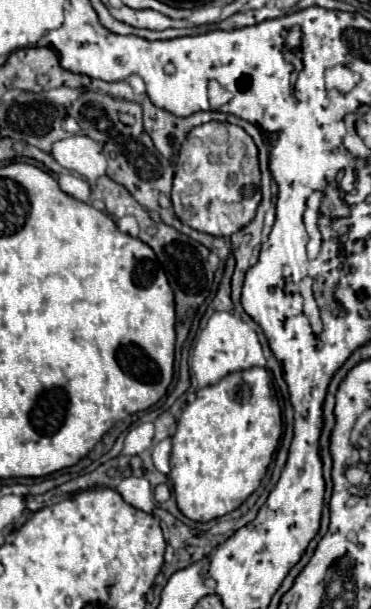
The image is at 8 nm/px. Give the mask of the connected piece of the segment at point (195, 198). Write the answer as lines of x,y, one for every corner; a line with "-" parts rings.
206,122
182,142
172,184
172,206
182,224
218,238
230,238
254,220
260,192
258,148
246,130
228,122

